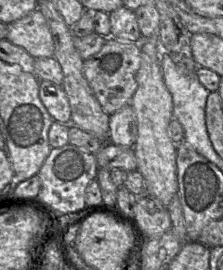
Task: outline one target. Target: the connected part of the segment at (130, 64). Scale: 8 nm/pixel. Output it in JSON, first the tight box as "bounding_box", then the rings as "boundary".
{"bounding_box":[84,37,141,115],"boundary":[[[105,37],[99,52],[84,60],[84,75],[102,109],[112,115],[127,104],[137,90],[136,74],[141,64],[140,44],[121,41],[115,37]]]}

